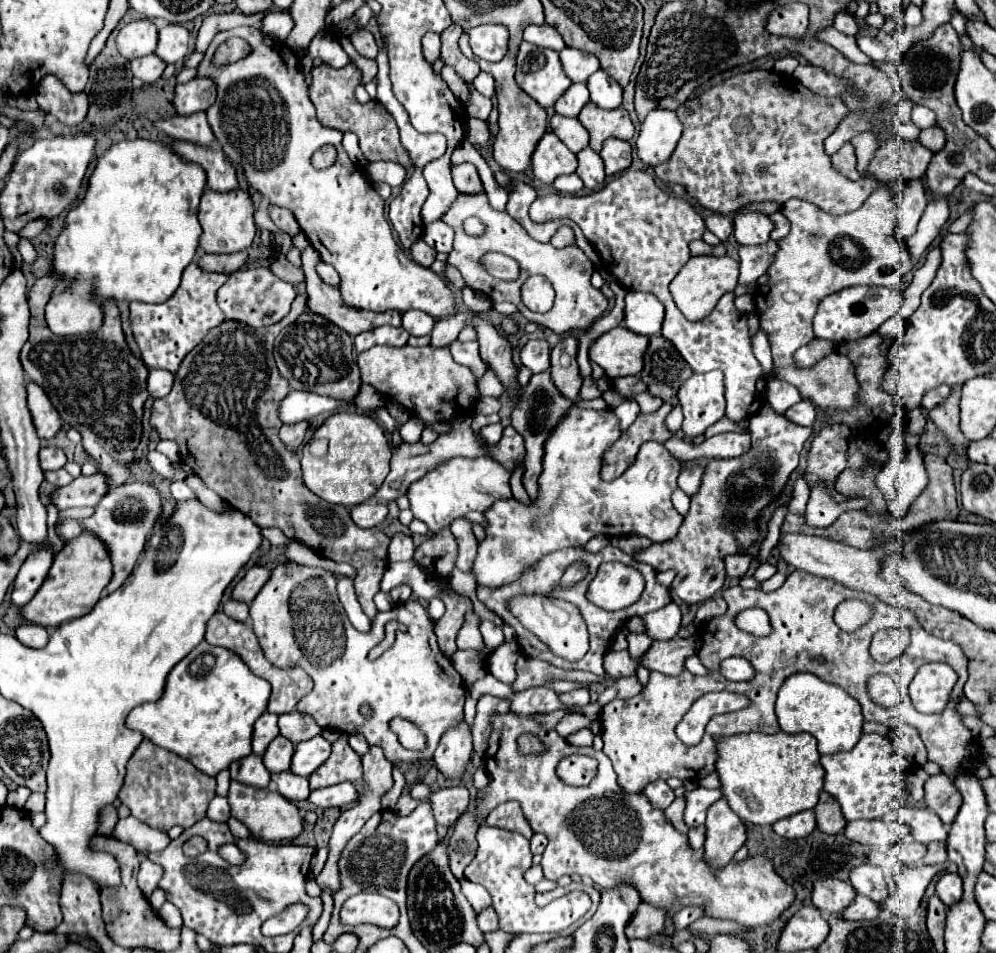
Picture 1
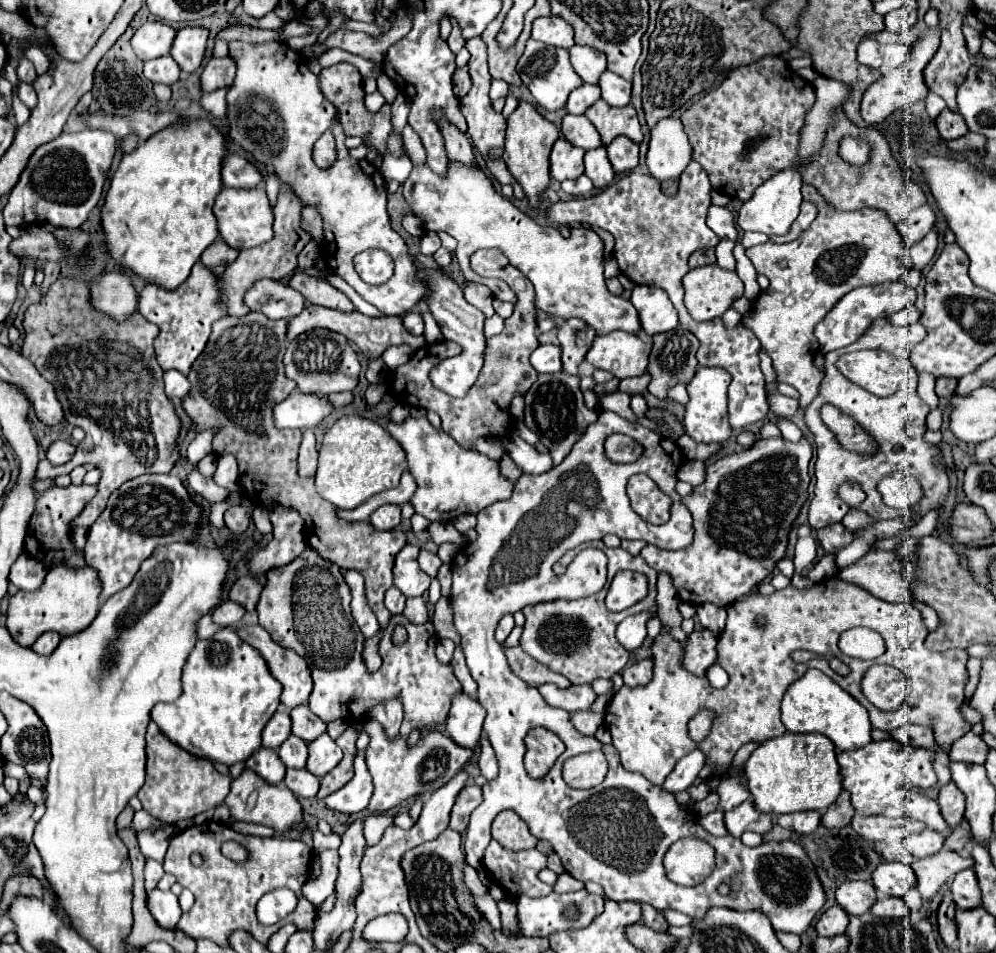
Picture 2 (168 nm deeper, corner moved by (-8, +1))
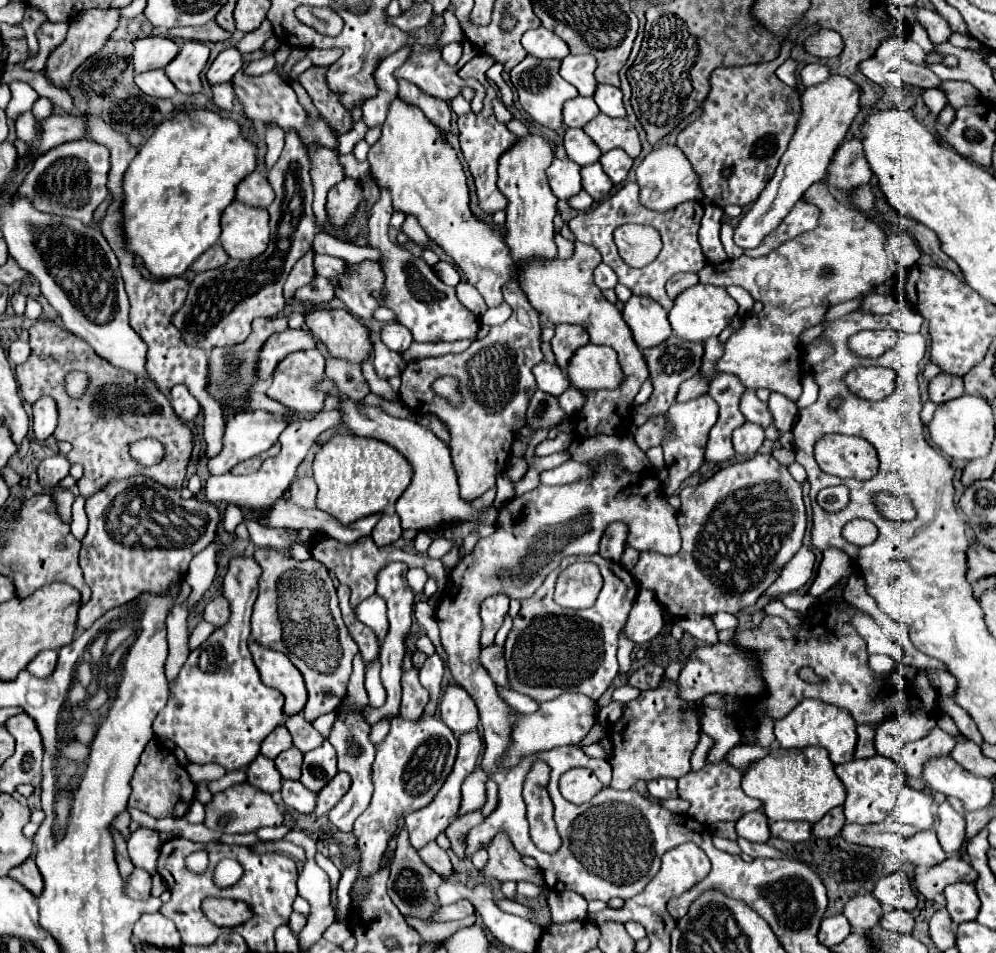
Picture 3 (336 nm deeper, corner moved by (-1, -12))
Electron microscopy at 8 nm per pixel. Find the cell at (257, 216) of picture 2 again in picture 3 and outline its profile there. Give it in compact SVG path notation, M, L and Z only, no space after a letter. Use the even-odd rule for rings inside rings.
M233 202L223 210L221 230L221 246L229 258L255 258L269 242L269 214L265 208Z

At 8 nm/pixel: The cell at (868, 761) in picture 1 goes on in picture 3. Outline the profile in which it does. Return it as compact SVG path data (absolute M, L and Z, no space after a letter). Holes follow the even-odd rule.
M879 754L873 758L851 760L851 762L839 764L839 766L835 766L835 772L847 790L847 798L843 804L845 818L847 818L847 822L855 822L855 824L883 822L887 818L887 814L891 812L899 790L905 786L903 784L905 774L901 774L899 764L895 764L893 758L885 758Z

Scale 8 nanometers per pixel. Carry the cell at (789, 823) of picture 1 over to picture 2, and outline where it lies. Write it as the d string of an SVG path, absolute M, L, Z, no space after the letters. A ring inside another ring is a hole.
M818 811L786 813L786 815L778 815L776 823L780 827L784 827L784 829L792 829L792 831L796 831L800 835L808 835L820 825L820 813Z

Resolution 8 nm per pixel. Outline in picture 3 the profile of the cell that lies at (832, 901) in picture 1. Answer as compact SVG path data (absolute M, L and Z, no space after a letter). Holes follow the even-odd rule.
M873 894L853 896L843 908L843 916L847 916L849 924L861 930L871 930L873 926L877 926L881 914L883 914L883 908Z

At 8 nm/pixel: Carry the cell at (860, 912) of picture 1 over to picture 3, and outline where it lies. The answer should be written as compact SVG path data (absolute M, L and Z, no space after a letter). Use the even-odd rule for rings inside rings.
M891 910L891 912L885 912L881 916L879 926L883 930L911 934L911 930L913 930L913 916L909 912L905 912L905 910Z

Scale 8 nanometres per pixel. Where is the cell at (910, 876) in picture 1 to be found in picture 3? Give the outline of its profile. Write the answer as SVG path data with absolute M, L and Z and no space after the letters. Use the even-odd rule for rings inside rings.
M959 856L947 858L945 862L931 866L927 870L915 872L915 888L929 900L933 900L937 894L943 892L945 886L955 882L975 882L977 872L971 868L971 864Z

